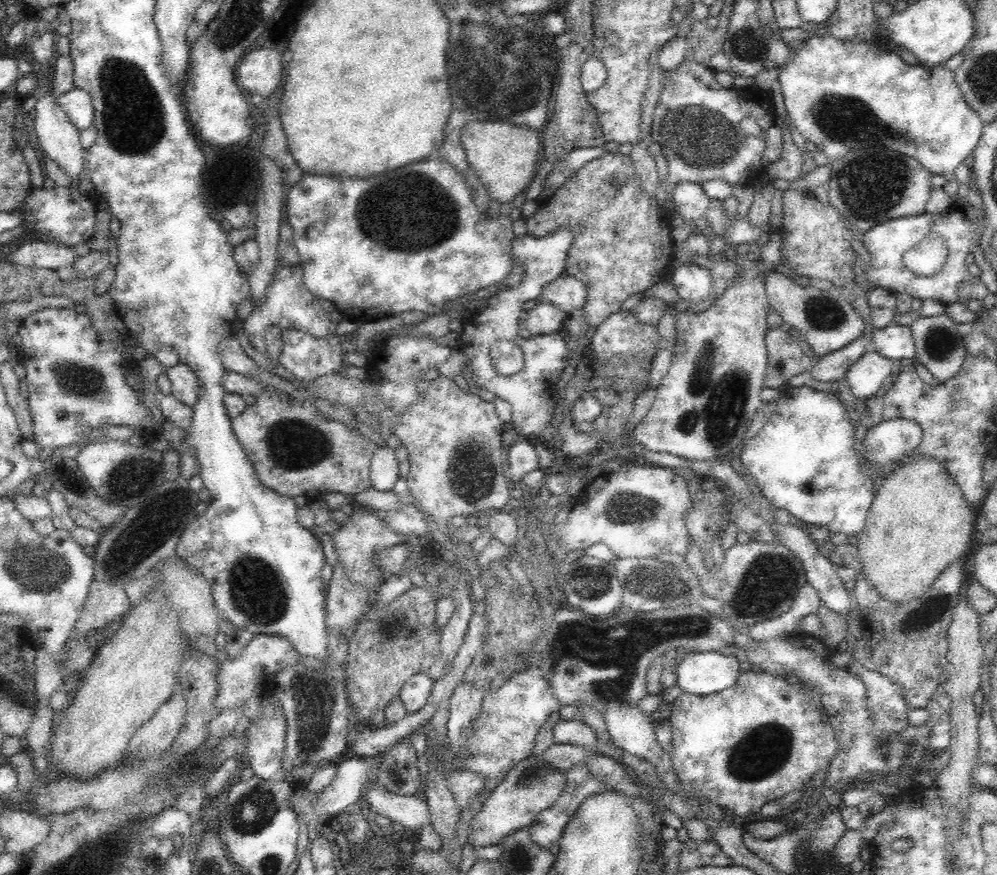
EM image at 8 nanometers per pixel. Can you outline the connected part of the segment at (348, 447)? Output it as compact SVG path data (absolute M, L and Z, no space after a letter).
M263 389L255 396L256 402L231 419L236 439L253 464L258 480L278 495L296 498L305 496L314 500L324 498L329 492L341 492L349 497L372 487L370 464L372 456L382 445L372 442L369 431L362 427L350 427L343 422L322 414L308 399L295 399L291 393L280 394L276 389Z

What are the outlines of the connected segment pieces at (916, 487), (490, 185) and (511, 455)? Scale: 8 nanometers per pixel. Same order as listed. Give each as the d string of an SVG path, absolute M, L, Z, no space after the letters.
M918 456L910 464L899 465L886 476L882 486L876 487L864 528L853 539L859 554L854 563L861 566L861 575L882 598L906 604L912 598L924 596L948 565L969 550L978 514L979 509L968 506L960 487L941 462Z
M499 120L467 122L460 133L470 169L486 187L489 197L502 204L512 204L514 197L520 195L534 178L541 138L542 134L536 130Z
M523 436L512 444L508 450L507 474L511 482L518 485L519 481L532 470L540 468L535 447Z

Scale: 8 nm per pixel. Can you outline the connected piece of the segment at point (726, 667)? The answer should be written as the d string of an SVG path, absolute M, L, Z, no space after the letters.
M718 652L689 653L677 670L677 686L688 695L712 695L736 685L740 672L737 658Z

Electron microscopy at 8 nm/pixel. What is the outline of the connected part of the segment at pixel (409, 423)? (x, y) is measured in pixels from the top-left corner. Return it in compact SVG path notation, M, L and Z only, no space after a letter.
M440 375L431 380L427 389L419 393L416 400L393 420L393 434L409 452L410 468L406 476L414 504L428 512L431 520L447 532L447 522L455 516L482 514L490 510L500 510L513 500L504 476L500 459L503 422L498 417L494 404L483 400L474 388L464 385L460 379Z

